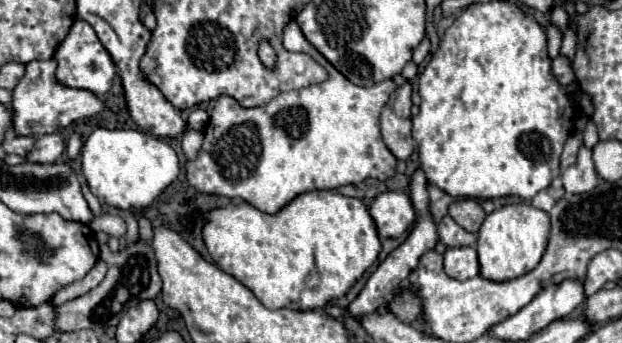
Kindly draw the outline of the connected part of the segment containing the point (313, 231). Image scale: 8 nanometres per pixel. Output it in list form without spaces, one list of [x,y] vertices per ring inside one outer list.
[[[338,191],[302,193],[276,215],[262,213],[248,203],[214,209],[208,213],[202,237],[214,263],[248,287],[264,303],[264,307],[270,309],[324,309],[326,303],[334,303],[344,297],[382,251],[374,219],[370,219],[366,205],[360,199],[344,197]]]

